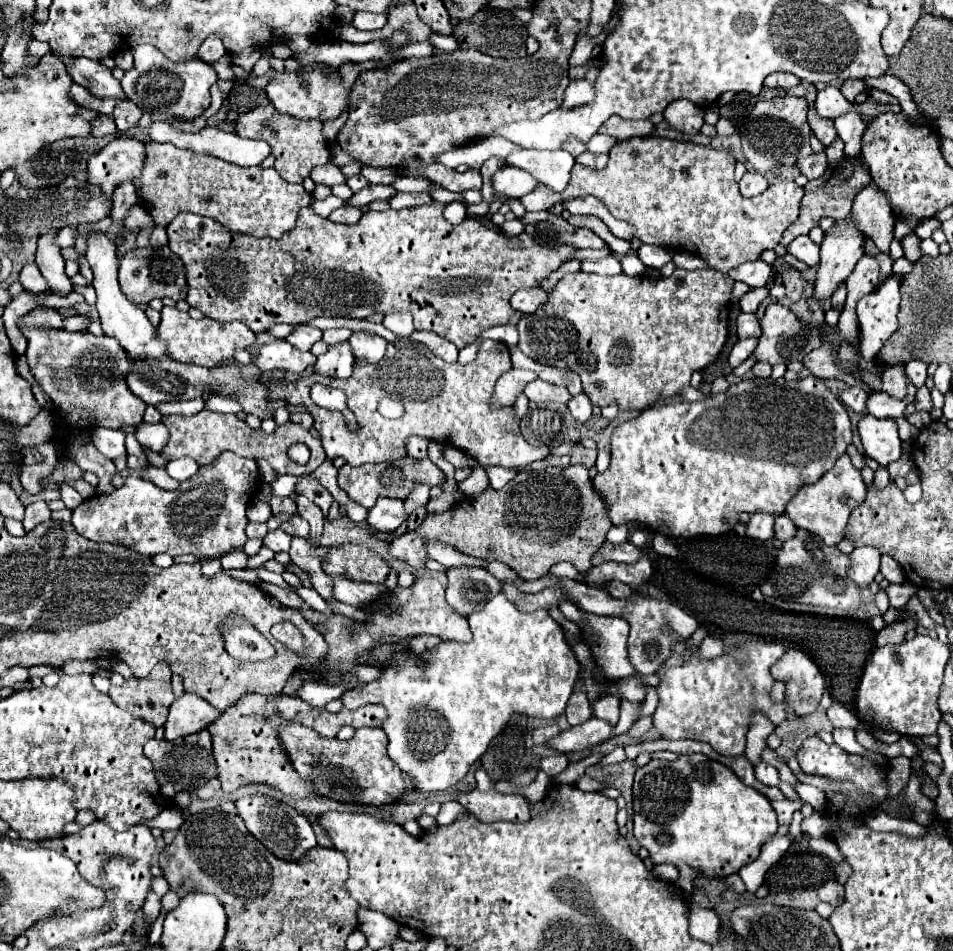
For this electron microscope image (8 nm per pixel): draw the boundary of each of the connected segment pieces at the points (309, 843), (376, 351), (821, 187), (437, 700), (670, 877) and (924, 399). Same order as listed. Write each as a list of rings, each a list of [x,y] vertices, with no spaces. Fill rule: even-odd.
[[[248,795],[248,797],[236,799],[236,809],[238,809],[238,815],[244,819],[248,831],[268,851],[272,851],[276,857],[284,861],[298,861],[304,857],[304,853],[316,847],[316,835],[308,817],[300,815],[292,805],[286,805],[280,801],[274,803],[274,799],[268,795]]]
[[[354,333],[350,337],[350,345],[352,345],[352,353],[358,361],[380,361],[386,353],[386,339],[382,339],[380,335],[372,335],[372,333]]]
[[[842,157],[842,159],[836,163],[836,167],[828,167],[828,169],[824,171],[824,177],[810,179],[810,181],[806,183],[804,186],[802,205],[800,205],[800,217],[798,217],[798,219],[784,231],[784,235],[782,235],[782,241],[780,241],[780,243],[782,243],[784,247],[790,245],[796,237],[808,235],[808,231],[810,231],[812,227],[816,227],[816,223],[818,223],[822,217],[832,217],[832,219],[844,219],[844,217],[848,217],[850,207],[852,207],[852,199],[854,199],[856,193],[858,193],[864,185],[868,185],[870,179],[872,179],[866,167],[854,167],[854,171],[852,171],[852,175],[850,175],[848,179],[838,179],[838,181],[836,181],[836,177],[840,177],[840,173],[844,171],[844,167],[850,165],[850,163],[852,163],[852,157]]]
[[[498,593],[484,609],[468,615],[468,625],[474,633],[470,643],[442,641],[434,651],[422,657],[408,657],[408,653],[394,655],[394,665],[384,669],[378,681],[342,695],[346,709],[358,709],[366,703],[380,703],[388,709],[388,719],[384,721],[388,755],[414,779],[418,791],[444,791],[456,785],[486,753],[490,741],[502,731],[512,713],[524,713],[546,721],[564,713],[580,673],[580,663],[568,647],[562,627],[546,609],[524,613],[508,601],[506,593]]]
[[[669,863],[654,866],[652,872],[656,877],[668,882],[675,882],[679,878],[678,869]]]
[[[926,385],[916,391],[916,409],[918,409],[918,411],[930,411],[930,409],[932,409],[930,391],[928,391]]]

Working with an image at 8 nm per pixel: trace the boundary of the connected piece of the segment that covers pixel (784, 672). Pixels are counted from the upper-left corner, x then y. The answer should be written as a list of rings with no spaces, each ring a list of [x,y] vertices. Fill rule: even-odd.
[[[788,649],[772,665],[770,673],[776,681],[784,681],[784,703],[790,705],[798,717],[806,717],[816,711],[824,691],[824,677],[806,653]]]

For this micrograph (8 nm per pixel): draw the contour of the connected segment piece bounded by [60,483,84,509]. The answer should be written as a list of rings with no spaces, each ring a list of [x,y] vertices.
[[[60,485],[62,487],[62,501],[66,503],[66,507],[68,509],[76,509],[84,499],[82,499],[82,495],[74,489],[74,487],[70,487],[70,485]]]

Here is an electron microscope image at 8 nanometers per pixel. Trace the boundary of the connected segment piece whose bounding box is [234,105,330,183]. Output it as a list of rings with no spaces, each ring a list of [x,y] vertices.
[[[272,105],[256,107],[248,113],[242,113],[234,123],[234,133],[246,139],[264,139],[272,155],[276,157],[276,171],[290,183],[302,183],[310,175],[310,169],[316,165],[324,165],[330,161],[330,151],[326,141],[322,139],[322,121],[316,119],[296,119],[292,115],[278,113]]]

